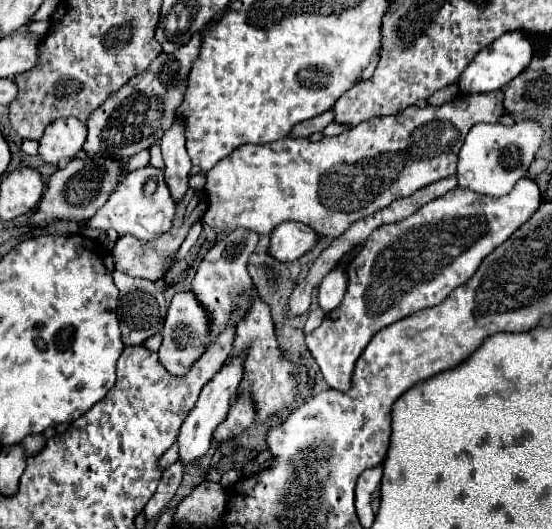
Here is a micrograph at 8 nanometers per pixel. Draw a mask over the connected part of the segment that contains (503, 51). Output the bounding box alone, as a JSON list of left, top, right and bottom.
[458,31,534,93]

